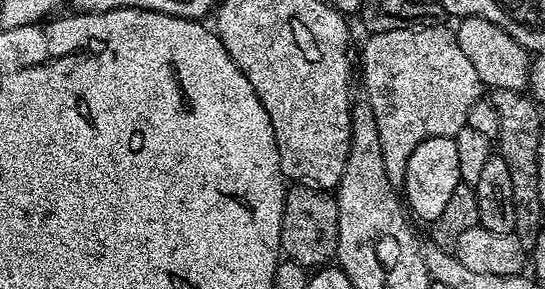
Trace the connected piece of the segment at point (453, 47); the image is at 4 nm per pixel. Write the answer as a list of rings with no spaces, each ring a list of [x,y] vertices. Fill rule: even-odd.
[[[443,25],[403,26],[397,30],[387,30],[386,32],[372,34],[369,37],[369,42],[364,46],[364,86],[368,89],[366,97],[370,108],[374,112],[374,120],[378,124],[378,140],[382,144],[382,164],[386,166],[386,176],[390,180],[390,184],[397,188],[404,185],[406,164],[410,160],[410,152],[414,152],[414,148],[418,148],[418,144],[422,144],[422,140],[427,138],[451,138],[455,136],[463,126],[468,124],[470,104],[474,104],[476,99],[481,97],[482,94],[482,83],[478,72],[474,72],[474,64],[470,64],[470,60],[466,60],[466,52],[462,52],[462,48],[458,48],[458,40],[455,33],[451,29],[444,29]]]

